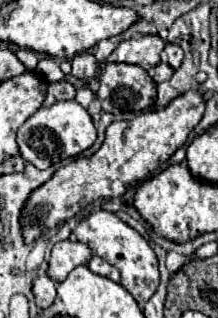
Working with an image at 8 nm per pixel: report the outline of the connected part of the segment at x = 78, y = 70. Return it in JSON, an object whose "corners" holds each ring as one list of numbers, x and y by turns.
{"corners":[[86,52,86,54,80,54,72,60,72,72,70,74,78,80,90,80,96,72,96,66,98,66,98,62,96,62,94,54]]}

